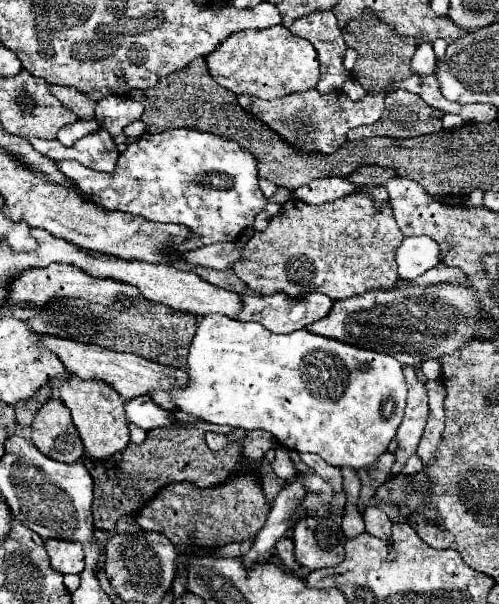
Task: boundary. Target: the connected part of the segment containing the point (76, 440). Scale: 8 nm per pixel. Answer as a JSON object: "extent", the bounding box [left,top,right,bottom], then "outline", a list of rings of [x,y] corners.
{"extent":[31,399,83,463],"outline":[[[49,399],[31,423],[31,441],[43,455],[61,463],[77,463],[83,455],[83,441],[61,399]]]}

